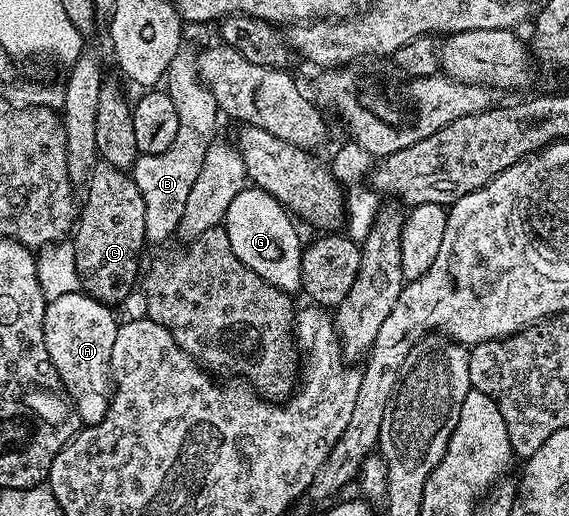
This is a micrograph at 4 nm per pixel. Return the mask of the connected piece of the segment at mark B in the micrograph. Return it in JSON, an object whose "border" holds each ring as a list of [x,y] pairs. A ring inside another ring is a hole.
{"border":[[[181,48],[174,60],[170,60],[166,91],[178,110],[178,136],[175,137],[173,146],[161,154],[141,154],[130,171],[132,179],[138,184],[138,192],[142,192],[142,204],[146,204],[144,240],[148,244],[164,242],[176,234],[182,220],[182,211],[186,209],[186,200],[190,196],[190,188],[194,188],[194,180],[198,180],[198,172],[202,172],[202,160],[206,160],[210,144],[218,138],[218,107],[210,88],[200,79],[197,57],[195,49],[192,51]]]}

